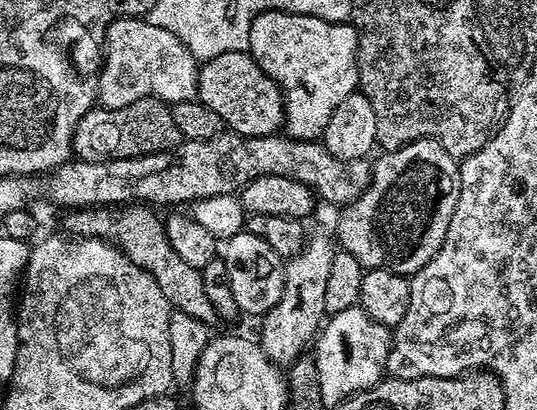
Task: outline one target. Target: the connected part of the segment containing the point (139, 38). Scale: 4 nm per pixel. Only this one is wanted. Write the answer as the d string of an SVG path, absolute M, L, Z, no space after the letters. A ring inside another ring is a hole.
M125 18L108 25L104 63L100 70L100 81L96 87L98 104L101 108L121 108L130 106L130 102L138 102L142 98L152 96L169 105L183 100L195 100L196 74L198 61L190 54L190 50L170 30L162 30L162 26L154 26L147 18Z

